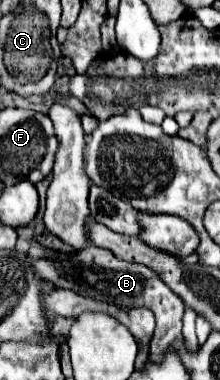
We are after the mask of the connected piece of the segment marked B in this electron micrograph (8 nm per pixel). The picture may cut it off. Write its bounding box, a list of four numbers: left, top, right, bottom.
[29,243,185,359]

